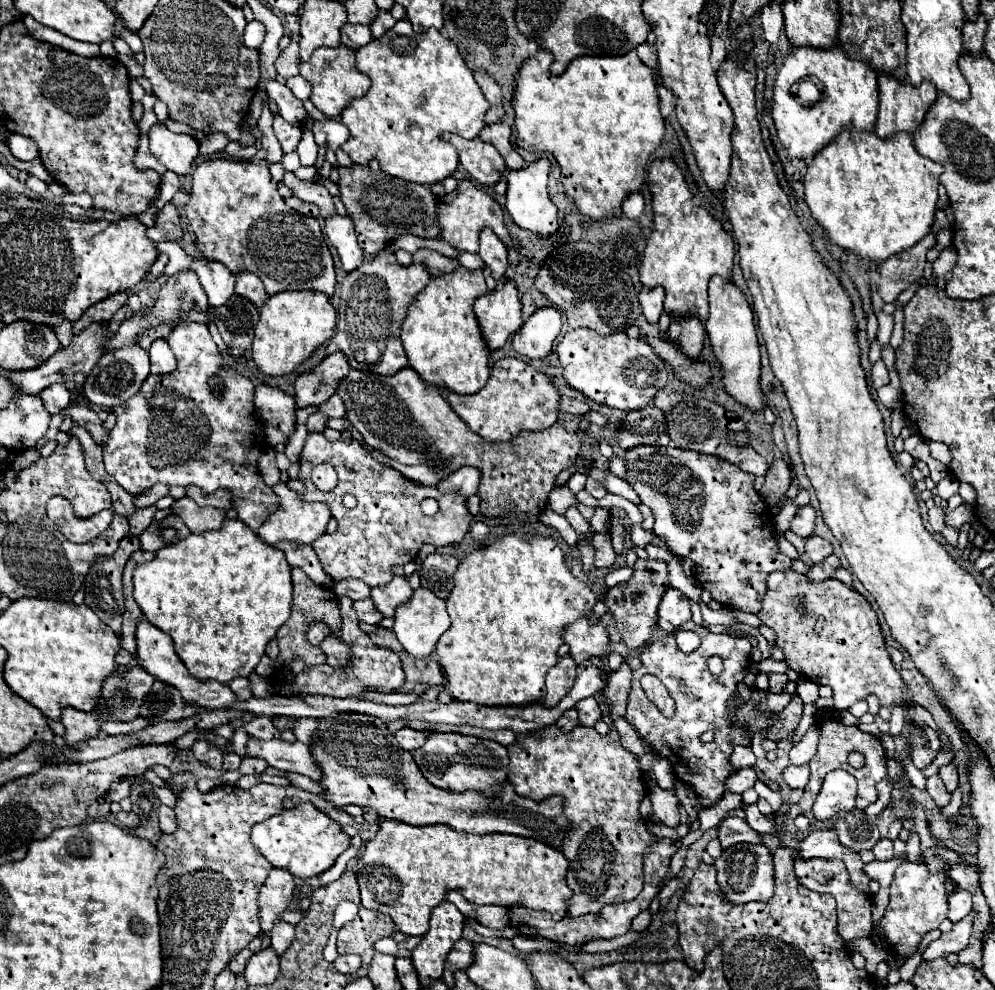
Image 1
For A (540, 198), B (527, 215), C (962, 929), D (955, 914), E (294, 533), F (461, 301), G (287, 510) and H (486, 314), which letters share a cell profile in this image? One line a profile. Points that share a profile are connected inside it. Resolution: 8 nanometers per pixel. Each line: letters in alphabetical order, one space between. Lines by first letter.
A B
C
D
E G
F
H

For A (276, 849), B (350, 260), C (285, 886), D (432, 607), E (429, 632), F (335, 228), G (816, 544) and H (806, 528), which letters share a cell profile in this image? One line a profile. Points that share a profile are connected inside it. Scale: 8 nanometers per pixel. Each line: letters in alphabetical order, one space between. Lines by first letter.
A
B F
C
D E
G
H

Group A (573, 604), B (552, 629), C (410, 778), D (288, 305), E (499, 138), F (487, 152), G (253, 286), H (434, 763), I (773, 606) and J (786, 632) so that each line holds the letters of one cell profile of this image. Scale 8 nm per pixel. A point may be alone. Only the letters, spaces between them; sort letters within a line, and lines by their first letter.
A B
C
D
E
F
G
H
I J

